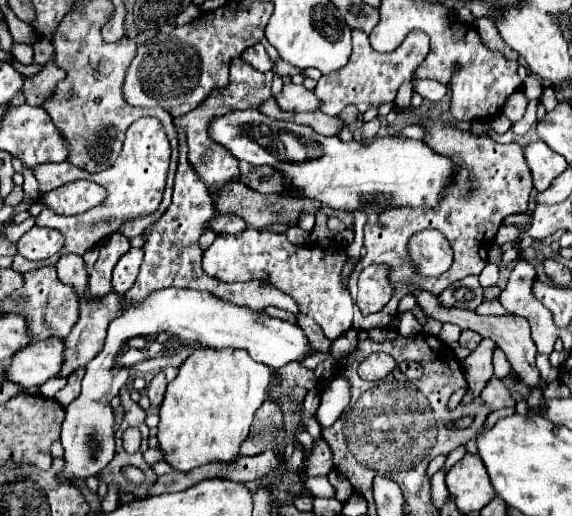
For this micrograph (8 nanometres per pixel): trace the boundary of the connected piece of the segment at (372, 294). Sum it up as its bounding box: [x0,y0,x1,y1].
[356,265,392,315]

